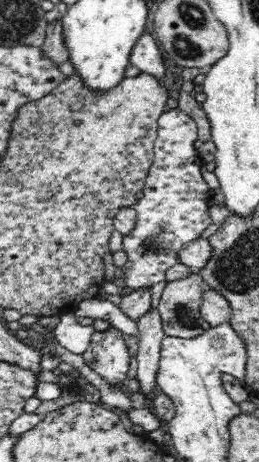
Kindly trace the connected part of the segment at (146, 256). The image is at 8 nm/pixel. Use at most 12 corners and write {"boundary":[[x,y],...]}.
{"boundary":[[159,116],[136,222],[127,288],[166,281],[213,223],[195,120]]}

